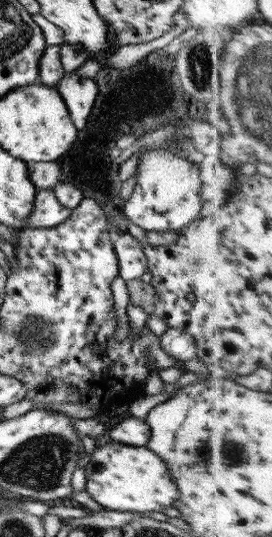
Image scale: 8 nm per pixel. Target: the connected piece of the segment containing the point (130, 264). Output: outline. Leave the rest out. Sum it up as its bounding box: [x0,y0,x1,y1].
[113,232,148,281]

